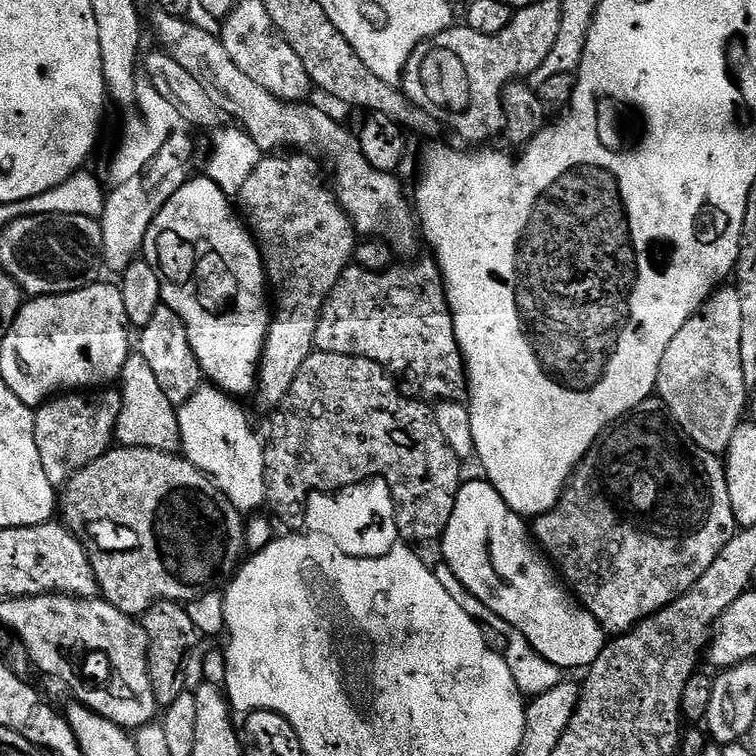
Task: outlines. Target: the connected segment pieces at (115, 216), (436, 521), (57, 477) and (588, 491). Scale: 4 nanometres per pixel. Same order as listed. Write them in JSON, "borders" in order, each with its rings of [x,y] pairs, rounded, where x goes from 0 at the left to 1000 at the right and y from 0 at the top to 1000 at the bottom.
{"borders":[[[[242,172],[228,176],[222,187],[198,209],[198,214],[187,228],[177,230],[172,241],[152,245],[142,255],[138,266],[138,282],[131,286],[135,304],[135,331],[138,352],[146,361],[163,362],[183,343],[190,331],[190,316],[204,294],[204,288],[220,272],[230,257],[249,238],[255,237],[254,221],[259,217],[259,190]]],[[[418,463],[397,481],[384,519],[358,552],[360,583],[353,583],[349,595],[352,667],[356,673],[360,671],[358,681],[381,697],[377,700],[403,697],[406,661],[413,651],[444,652],[452,646],[501,632],[519,646],[530,710],[541,709],[546,714],[544,718],[550,721],[566,720],[570,714],[573,718],[586,709],[608,652],[608,608],[591,574],[582,567],[575,548],[566,541],[570,538],[556,526],[538,529],[522,507],[513,488],[478,471]]],[[[153,516],[81,521],[58,530],[46,541],[45,574],[50,585],[50,601],[56,601],[56,622],[61,622],[61,632],[66,632],[75,648],[83,647],[99,624],[119,616],[119,611],[149,591],[160,548],[161,526]]],[[[872,526],[852,529],[837,545],[815,557],[794,578],[786,602],[774,603],[772,612],[763,618],[741,665],[726,677],[718,677],[716,683],[708,684],[706,688],[709,718],[728,737],[731,747],[738,753],[739,761],[749,769],[750,776],[765,790],[772,806],[799,829],[800,837],[804,839],[832,836],[833,832],[848,825],[856,815],[864,815],[870,807],[886,802],[886,796],[892,796],[898,788],[907,786],[934,759],[934,754],[939,754],[939,749],[944,749],[944,743],[955,733],[955,728],[960,728],[960,720],[966,717],[966,712],[971,712],[974,708],[976,708],[976,694],[971,685],[971,669],[966,664],[959,610],[951,602],[925,593],[918,583],[910,581]]]]}

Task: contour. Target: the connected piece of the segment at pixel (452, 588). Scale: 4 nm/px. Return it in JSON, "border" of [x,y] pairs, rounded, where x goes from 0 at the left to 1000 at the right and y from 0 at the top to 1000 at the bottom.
{"border":[[[586,743],[578,746],[579,749],[575,747],[573,757],[579,770],[594,782],[595,791],[598,791],[601,796],[604,796],[606,802],[611,803],[611,807],[622,812],[623,816],[627,816],[631,824],[640,827],[644,832],[649,833],[651,831],[667,844],[669,857],[665,857],[664,866],[671,876],[671,881],[675,882],[676,896],[680,897],[681,907],[688,919],[696,923],[716,921],[718,917],[722,917],[724,913],[730,913],[745,903],[745,885],[733,881],[725,872],[717,870],[717,868],[701,854],[701,849],[696,847],[696,841],[690,839],[684,829],[675,828],[668,819],[659,817],[640,798],[635,796],[622,782],[616,780],[611,770],[608,770],[601,761],[601,757],[595,754],[593,746]]]}

